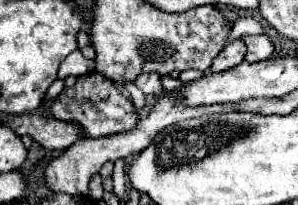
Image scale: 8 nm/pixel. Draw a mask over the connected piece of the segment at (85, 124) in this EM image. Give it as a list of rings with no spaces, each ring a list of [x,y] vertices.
[[[88,72],[84,76],[78,76],[76,84],[72,88],[64,88],[62,94],[52,102],[50,114],[60,120],[76,120],[84,128],[84,136],[96,138],[96,136],[108,136],[118,132],[128,132],[138,122],[138,114],[116,84],[106,80],[106,76],[100,76],[100,72]]]

